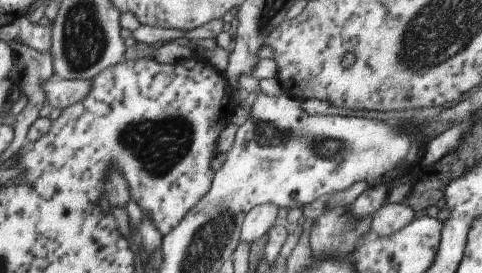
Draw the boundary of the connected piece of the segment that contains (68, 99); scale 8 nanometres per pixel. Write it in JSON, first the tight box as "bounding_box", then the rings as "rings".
{"bounding_box":[43,77,93,111],"rings":[[[53,77],[45,81],[43,91],[47,95],[47,103],[53,108],[63,111],[79,101],[83,101],[93,87],[93,79],[57,79]]]}

